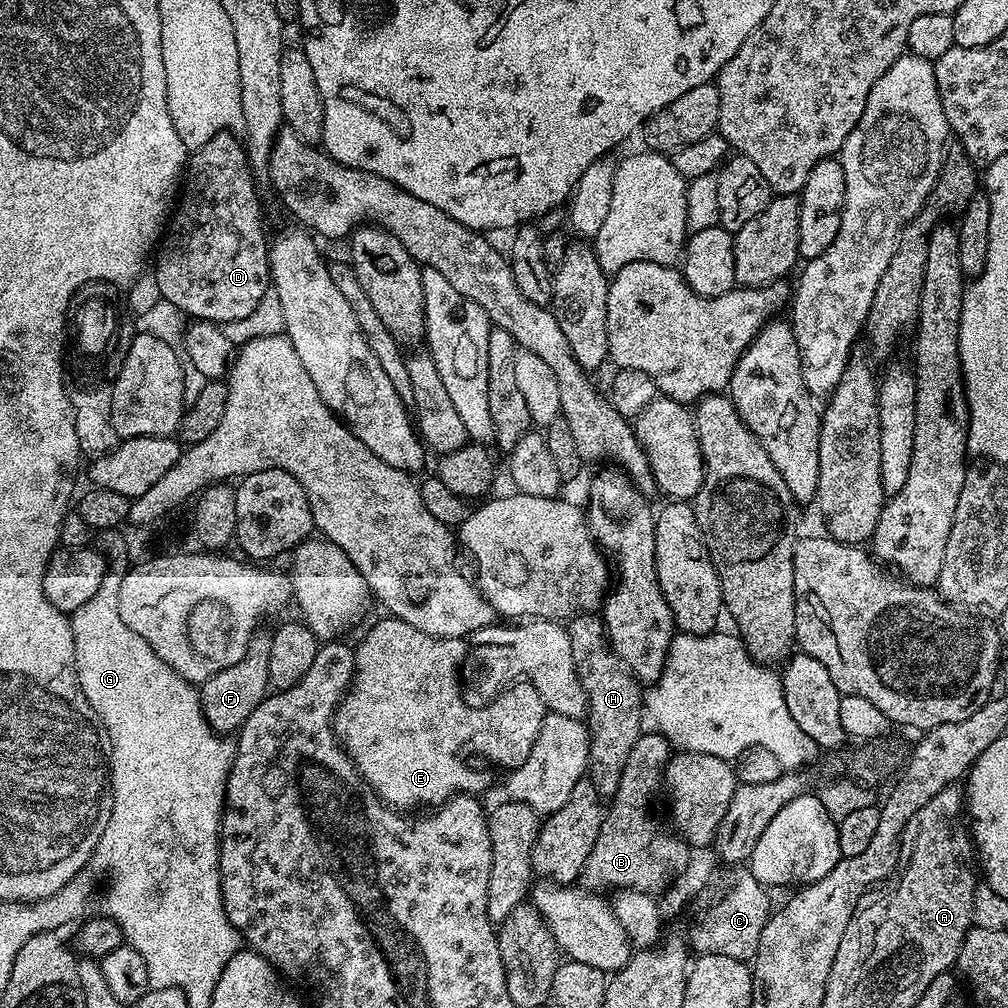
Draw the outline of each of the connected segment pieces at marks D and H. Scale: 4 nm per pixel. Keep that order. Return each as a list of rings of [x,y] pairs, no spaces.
[[[228,130],[217,131],[210,142],[191,153],[187,161],[178,203],[154,256],[154,275],[158,278],[161,297],[178,306],[178,310],[193,321],[208,321],[217,326],[238,322],[254,314],[262,298],[270,291],[270,240],[264,237],[264,224],[260,221],[260,196],[256,193],[255,179],[241,137]]]
[[[577,614],[567,621],[566,627],[570,654],[574,654],[574,670],[588,699],[586,723],[590,734],[590,758],[586,776],[602,798],[610,798],[618,790],[626,758],[630,758],[630,750],[634,750],[634,742],[642,734],[642,685],[616,657],[599,615]]]

